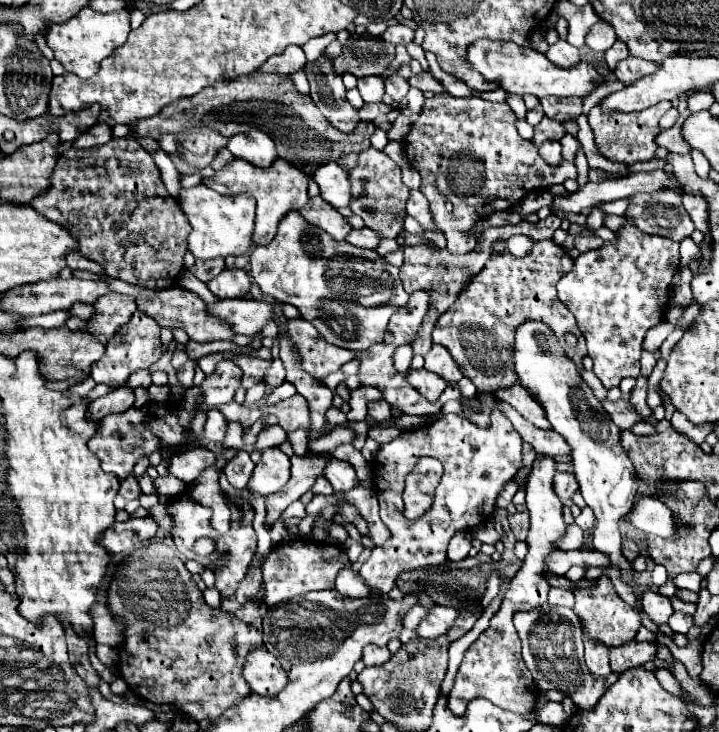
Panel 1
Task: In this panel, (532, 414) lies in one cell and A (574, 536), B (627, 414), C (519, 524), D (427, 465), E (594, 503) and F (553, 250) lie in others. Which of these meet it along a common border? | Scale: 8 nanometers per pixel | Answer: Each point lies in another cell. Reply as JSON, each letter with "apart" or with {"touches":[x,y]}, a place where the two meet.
{"A":"apart","B":"apart","C":"apart","D":"apart","E":{"touches":[536,403]},"F":{"touches":[504,387]}}

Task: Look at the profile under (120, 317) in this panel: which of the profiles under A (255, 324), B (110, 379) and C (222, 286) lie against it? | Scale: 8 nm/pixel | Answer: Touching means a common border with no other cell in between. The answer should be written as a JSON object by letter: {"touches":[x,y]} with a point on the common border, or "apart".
{"A":"apart","B":{"touches":[118,330]},"C":"apart"}

